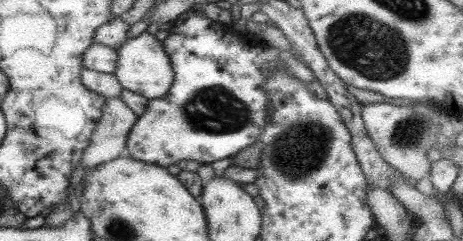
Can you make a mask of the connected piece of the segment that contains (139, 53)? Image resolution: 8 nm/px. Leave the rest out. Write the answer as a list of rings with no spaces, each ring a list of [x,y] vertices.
[[[148,32],[136,35],[117,49],[117,56],[116,71],[113,75],[117,77],[123,89],[137,93],[148,100],[161,99],[163,95],[167,95],[171,84],[174,83],[175,73],[162,42],[158,41],[154,35]]]

